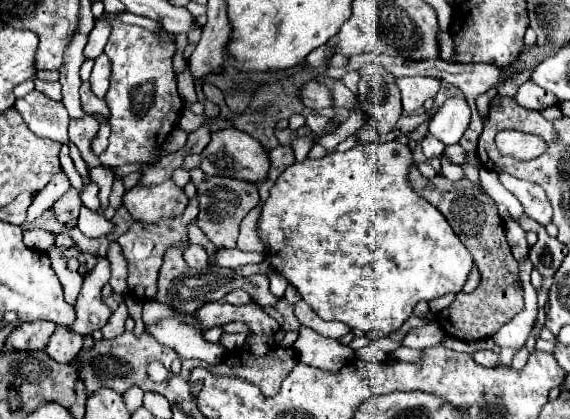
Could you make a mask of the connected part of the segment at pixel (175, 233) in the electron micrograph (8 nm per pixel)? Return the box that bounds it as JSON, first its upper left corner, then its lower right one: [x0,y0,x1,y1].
[119,198,199,300]

